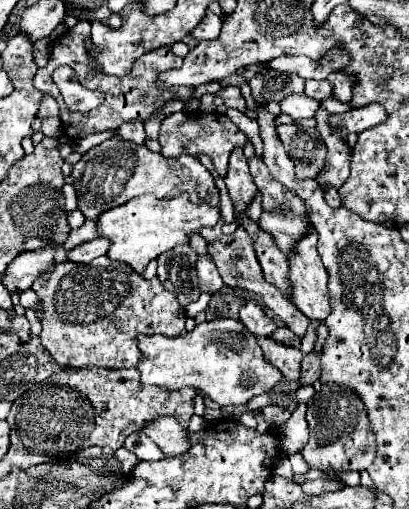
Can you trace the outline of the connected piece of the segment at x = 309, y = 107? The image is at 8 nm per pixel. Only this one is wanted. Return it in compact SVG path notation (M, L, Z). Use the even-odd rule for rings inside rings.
M293 95L293 97L287 97L281 101L281 111L291 115L295 121L315 117L317 109L319 109L319 101L307 97L307 95Z

